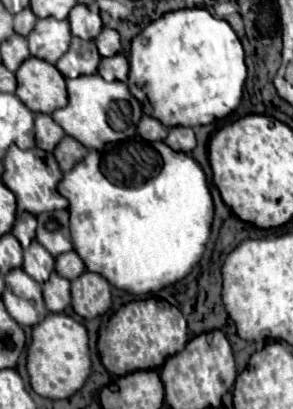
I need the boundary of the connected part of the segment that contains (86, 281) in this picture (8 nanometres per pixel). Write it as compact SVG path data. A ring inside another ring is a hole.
M84 272L72 280L72 308L82 318L96 318L110 310L112 294L110 284L104 276L94 272Z

